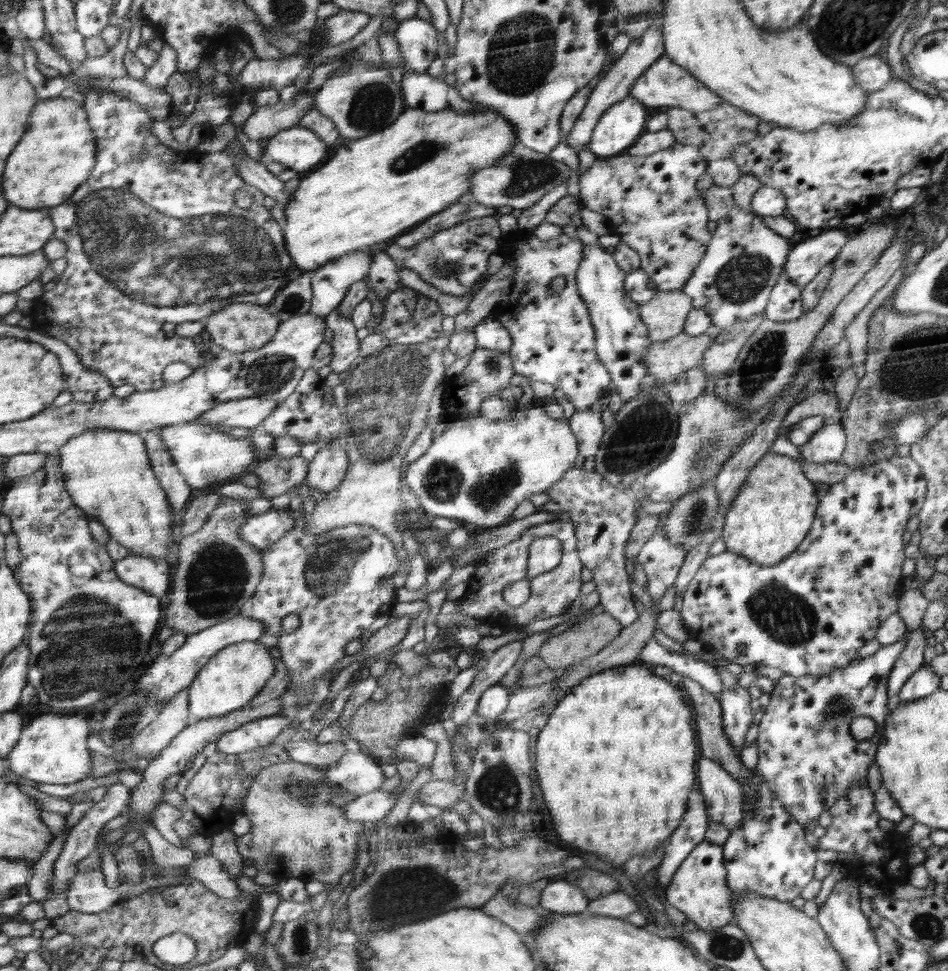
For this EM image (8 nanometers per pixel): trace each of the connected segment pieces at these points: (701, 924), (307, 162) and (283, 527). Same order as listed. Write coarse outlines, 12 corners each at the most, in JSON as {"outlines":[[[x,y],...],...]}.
{"outlines":[[[704,840],[666,899],[698,929],[735,918],[723,845]],[[297,124],[267,140],[265,163],[314,168],[326,144]],[[289,508],[249,516],[241,533],[264,549],[293,530]]]}

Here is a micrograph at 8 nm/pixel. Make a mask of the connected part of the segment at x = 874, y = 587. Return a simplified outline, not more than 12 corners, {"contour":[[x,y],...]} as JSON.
{"contour":[[910,457],[851,469],[776,565],[728,550],[690,640],[786,674],[847,668],[898,612]]}

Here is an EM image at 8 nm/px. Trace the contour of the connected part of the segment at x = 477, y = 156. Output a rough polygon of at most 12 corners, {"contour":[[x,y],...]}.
{"contour":[[410,107],[284,207],[300,270],[390,243],[470,193],[512,124]]}

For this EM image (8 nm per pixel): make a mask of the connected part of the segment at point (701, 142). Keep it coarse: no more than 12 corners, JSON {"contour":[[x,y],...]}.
{"contour":[[732,105],[667,107],[676,143],[709,162],[758,136],[758,118]]}

